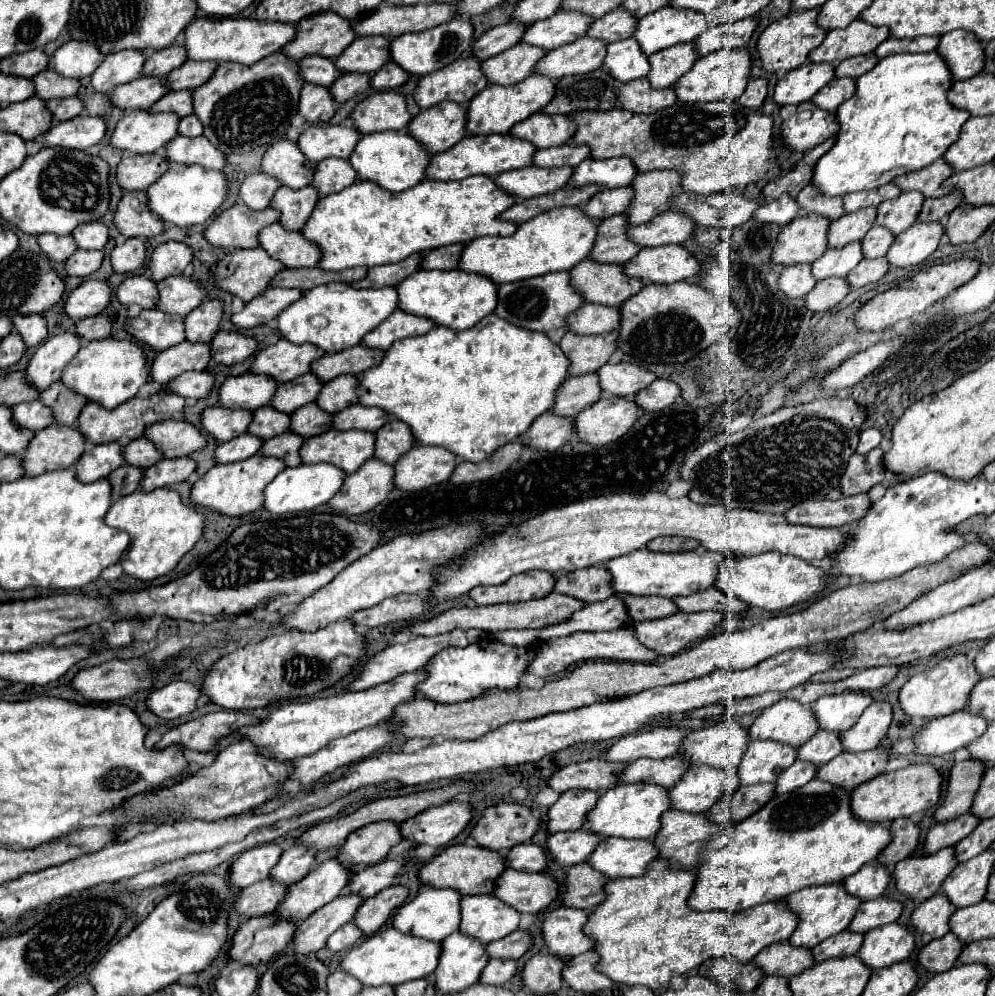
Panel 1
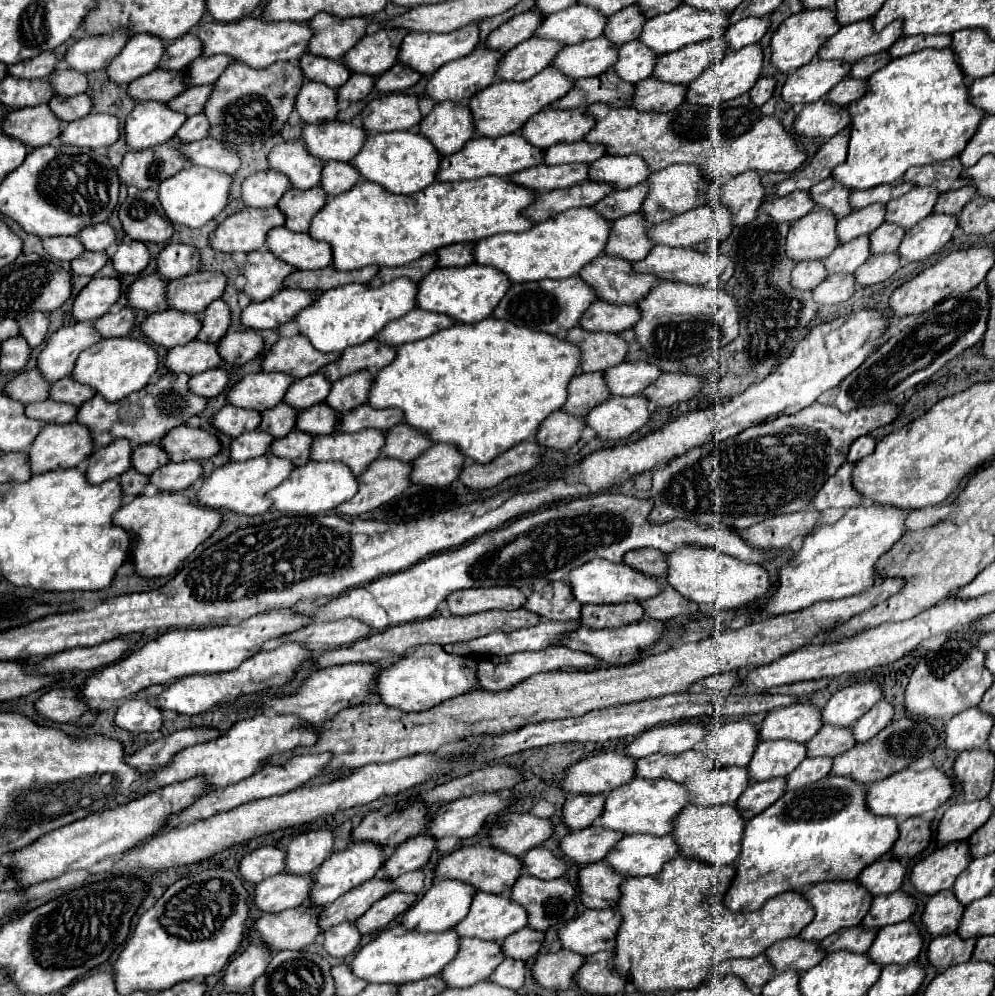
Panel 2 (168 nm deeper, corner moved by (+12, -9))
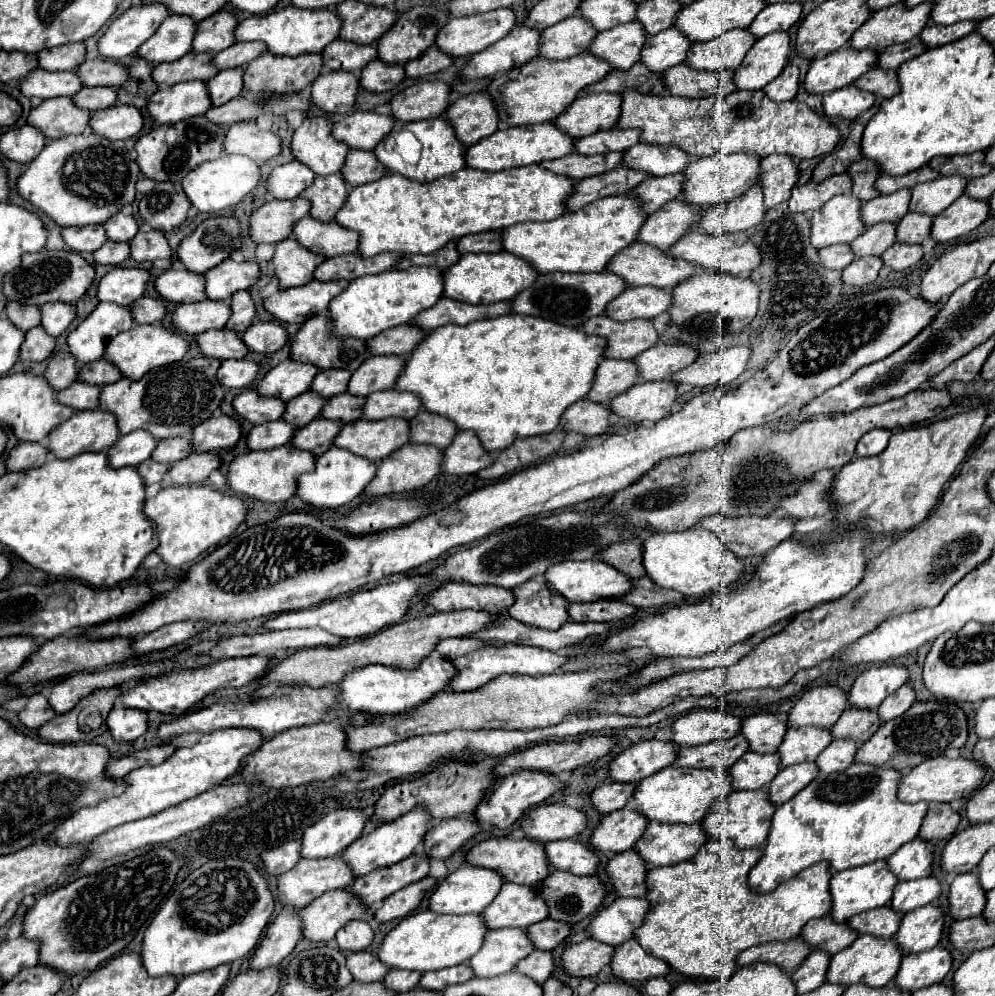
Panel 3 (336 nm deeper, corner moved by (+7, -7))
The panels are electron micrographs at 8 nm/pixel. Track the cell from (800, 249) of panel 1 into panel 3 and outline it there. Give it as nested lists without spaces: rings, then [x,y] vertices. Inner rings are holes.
[[[853,194],[831,198],[823,208],[811,214],[811,246],[821,250],[833,244],[849,244],[863,230],[859,220],[861,202]]]

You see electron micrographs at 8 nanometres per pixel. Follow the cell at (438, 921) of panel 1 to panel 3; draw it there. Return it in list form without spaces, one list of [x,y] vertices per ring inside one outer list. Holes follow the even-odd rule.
[[[463,864],[459,870],[455,870],[453,874],[449,874],[431,894],[429,898],[429,910],[435,914],[479,914],[483,912],[485,906],[489,906],[495,896],[501,890],[501,876],[495,870],[487,870],[487,868],[475,868],[471,864]]]

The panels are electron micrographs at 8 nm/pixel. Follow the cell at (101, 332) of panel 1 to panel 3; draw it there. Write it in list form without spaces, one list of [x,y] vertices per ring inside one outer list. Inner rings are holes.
[[[139,298],[129,310],[135,324],[153,324],[165,316],[165,304],[161,298]]]

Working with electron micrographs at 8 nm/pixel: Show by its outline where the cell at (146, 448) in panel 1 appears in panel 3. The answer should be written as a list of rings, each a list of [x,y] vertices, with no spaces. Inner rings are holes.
[[[171,438],[171,440],[159,440],[151,458],[157,462],[173,464],[173,462],[177,462],[189,454],[191,454],[191,444],[187,438]]]

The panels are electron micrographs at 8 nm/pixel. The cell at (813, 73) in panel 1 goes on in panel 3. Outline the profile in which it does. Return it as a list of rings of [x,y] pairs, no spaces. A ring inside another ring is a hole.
[[[839,48],[837,52],[815,58],[805,76],[805,90],[809,94],[835,92],[853,84],[859,76],[875,66],[875,52],[855,52],[853,48]]]

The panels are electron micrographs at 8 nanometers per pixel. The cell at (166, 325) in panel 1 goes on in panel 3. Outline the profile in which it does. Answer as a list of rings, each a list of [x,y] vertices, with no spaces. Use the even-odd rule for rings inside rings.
[[[201,300],[191,304],[179,304],[171,314],[173,328],[181,334],[195,336],[213,328],[223,328],[231,316],[227,302]]]

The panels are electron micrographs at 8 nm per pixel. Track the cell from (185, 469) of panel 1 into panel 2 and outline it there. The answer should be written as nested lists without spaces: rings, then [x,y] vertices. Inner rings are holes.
[[[188,460],[188,462],[168,462],[166,466],[158,468],[150,476],[150,482],[158,490],[178,492],[178,490],[184,490],[190,484],[194,484],[196,478],[200,478],[200,476],[202,476],[202,466],[196,460]]]

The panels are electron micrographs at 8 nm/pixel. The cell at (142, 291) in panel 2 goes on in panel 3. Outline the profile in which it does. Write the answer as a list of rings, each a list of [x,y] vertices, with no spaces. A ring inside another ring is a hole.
[[[165,270],[159,274],[153,282],[157,294],[173,304],[183,304],[183,302],[197,302],[205,298],[203,292],[203,276],[193,274],[187,270]]]

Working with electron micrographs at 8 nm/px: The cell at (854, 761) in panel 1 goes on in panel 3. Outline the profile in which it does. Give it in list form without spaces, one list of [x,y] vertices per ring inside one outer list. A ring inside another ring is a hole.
[[[945,700],[915,702],[903,716],[881,724],[879,730],[857,748],[855,762],[887,766],[899,770],[901,774],[907,774],[923,760],[943,756],[943,752],[947,752],[949,748],[959,750],[965,744],[965,740],[967,740],[967,720],[965,714],[953,702]]]

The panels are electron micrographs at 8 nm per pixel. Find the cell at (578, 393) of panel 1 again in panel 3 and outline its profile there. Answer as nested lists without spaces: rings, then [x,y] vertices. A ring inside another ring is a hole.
[[[603,360],[595,372],[587,400],[597,404],[609,404],[615,396],[639,382],[635,364],[631,360]]]

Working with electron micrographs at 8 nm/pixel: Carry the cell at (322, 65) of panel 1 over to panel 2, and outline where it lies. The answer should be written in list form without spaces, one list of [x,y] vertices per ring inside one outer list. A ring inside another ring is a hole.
[[[310,52],[300,58],[300,68],[304,70],[308,80],[324,82],[330,88],[340,88],[352,74],[342,60],[328,60]]]

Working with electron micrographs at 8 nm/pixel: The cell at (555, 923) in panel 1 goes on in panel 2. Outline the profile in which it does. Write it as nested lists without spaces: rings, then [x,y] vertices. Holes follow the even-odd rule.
[[[614,908],[586,910],[576,920],[560,928],[562,948],[584,956],[600,950],[612,950],[620,924],[622,916],[620,912],[614,912]]]

